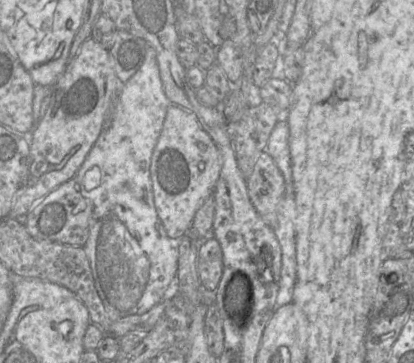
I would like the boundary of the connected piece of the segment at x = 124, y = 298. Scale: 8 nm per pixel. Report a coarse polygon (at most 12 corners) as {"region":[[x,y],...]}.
{"region":[[156,50],[73,177],[112,322],[161,302],[179,253],[152,154],[171,103]]}

